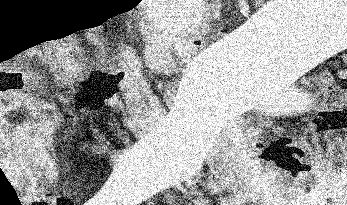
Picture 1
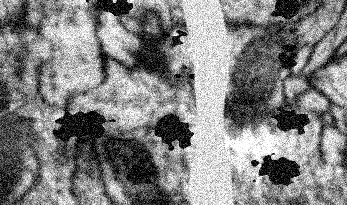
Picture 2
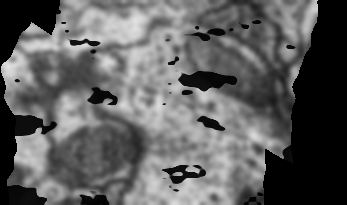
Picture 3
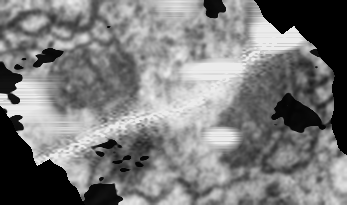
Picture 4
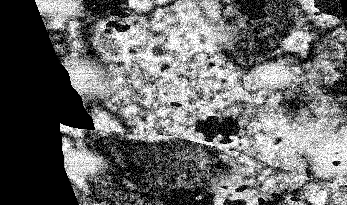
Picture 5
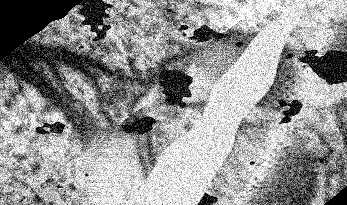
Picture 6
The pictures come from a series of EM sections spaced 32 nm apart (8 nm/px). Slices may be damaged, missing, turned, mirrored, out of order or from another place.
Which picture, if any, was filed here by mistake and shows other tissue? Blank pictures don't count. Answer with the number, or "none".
6

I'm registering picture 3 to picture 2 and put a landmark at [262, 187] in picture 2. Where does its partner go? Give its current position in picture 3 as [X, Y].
[210, 137]

